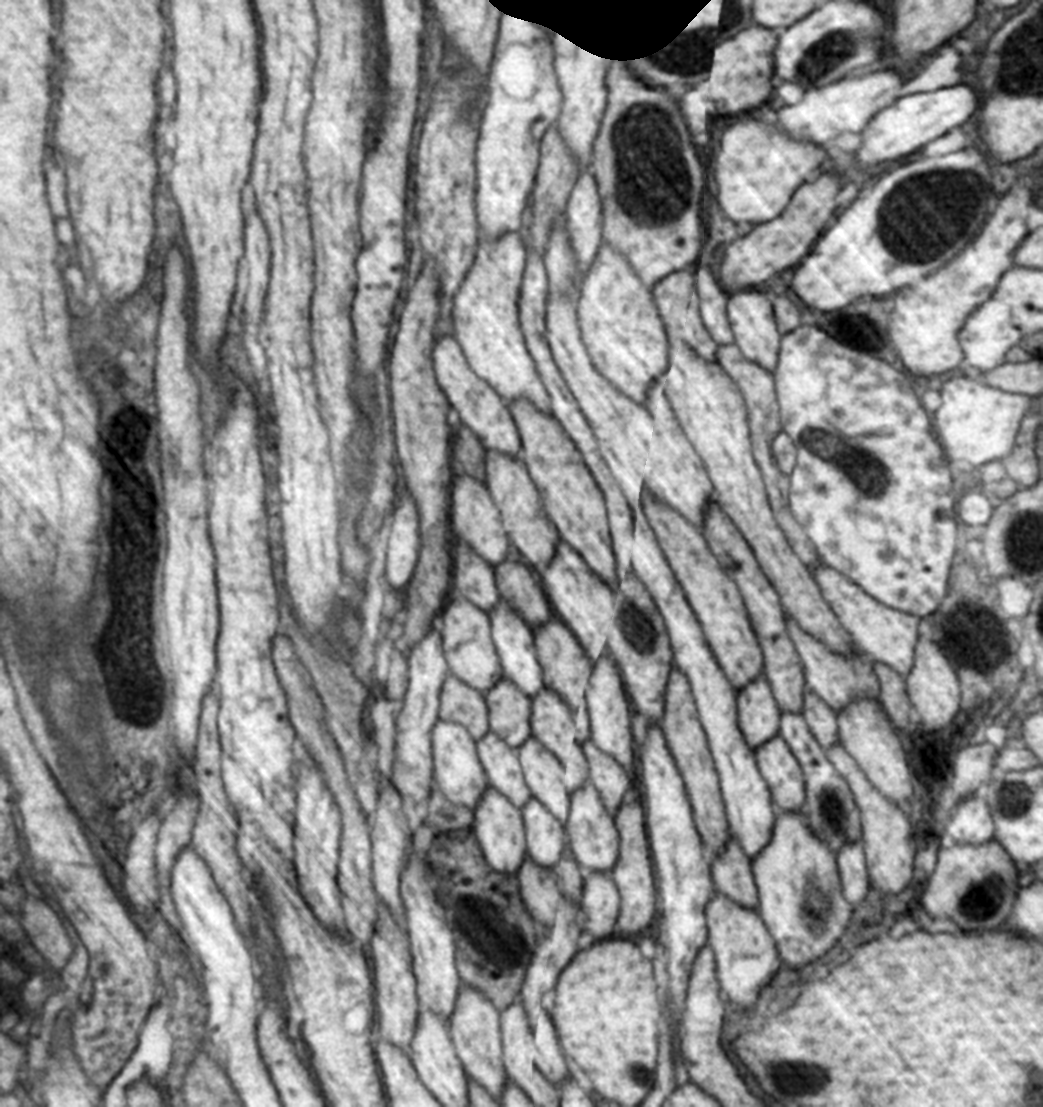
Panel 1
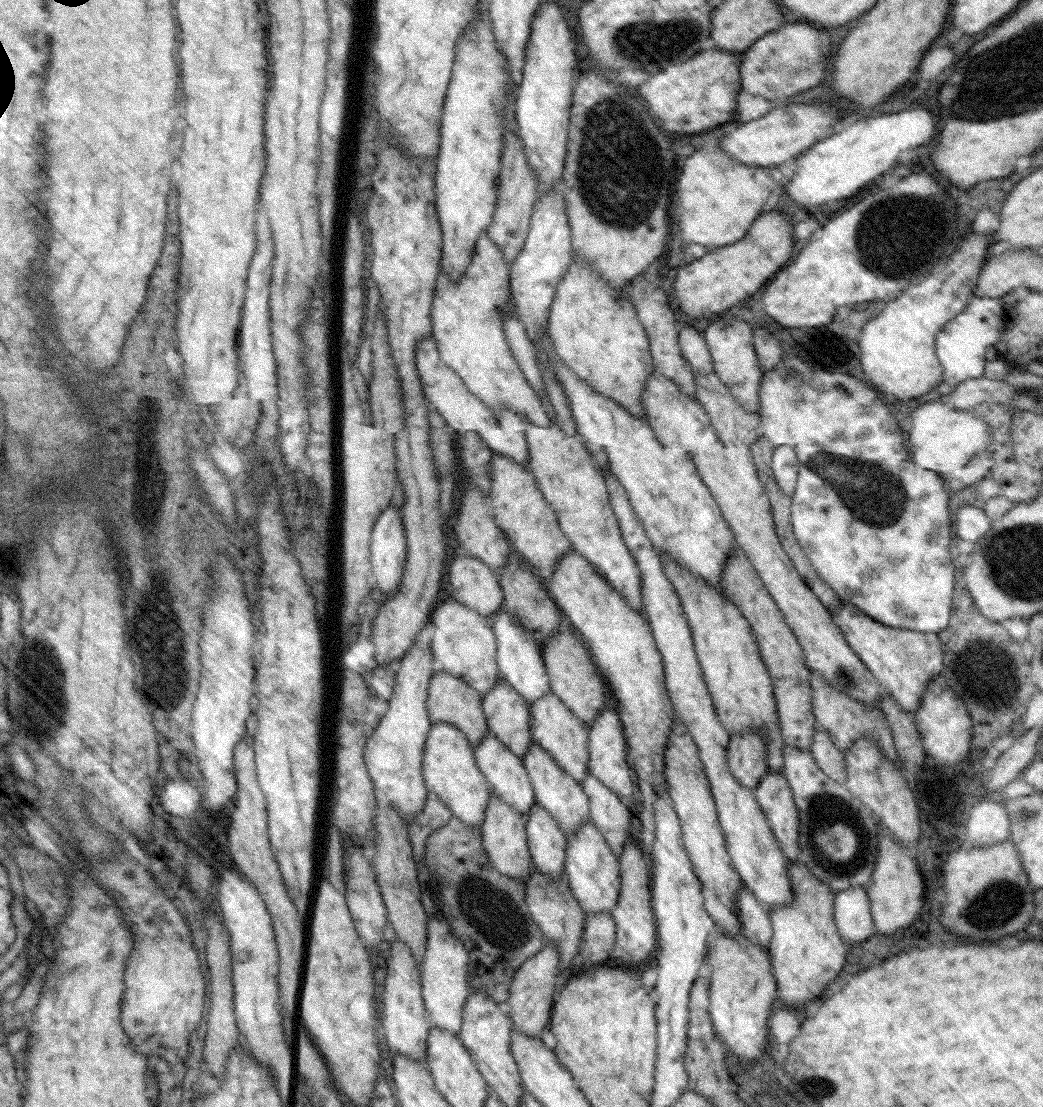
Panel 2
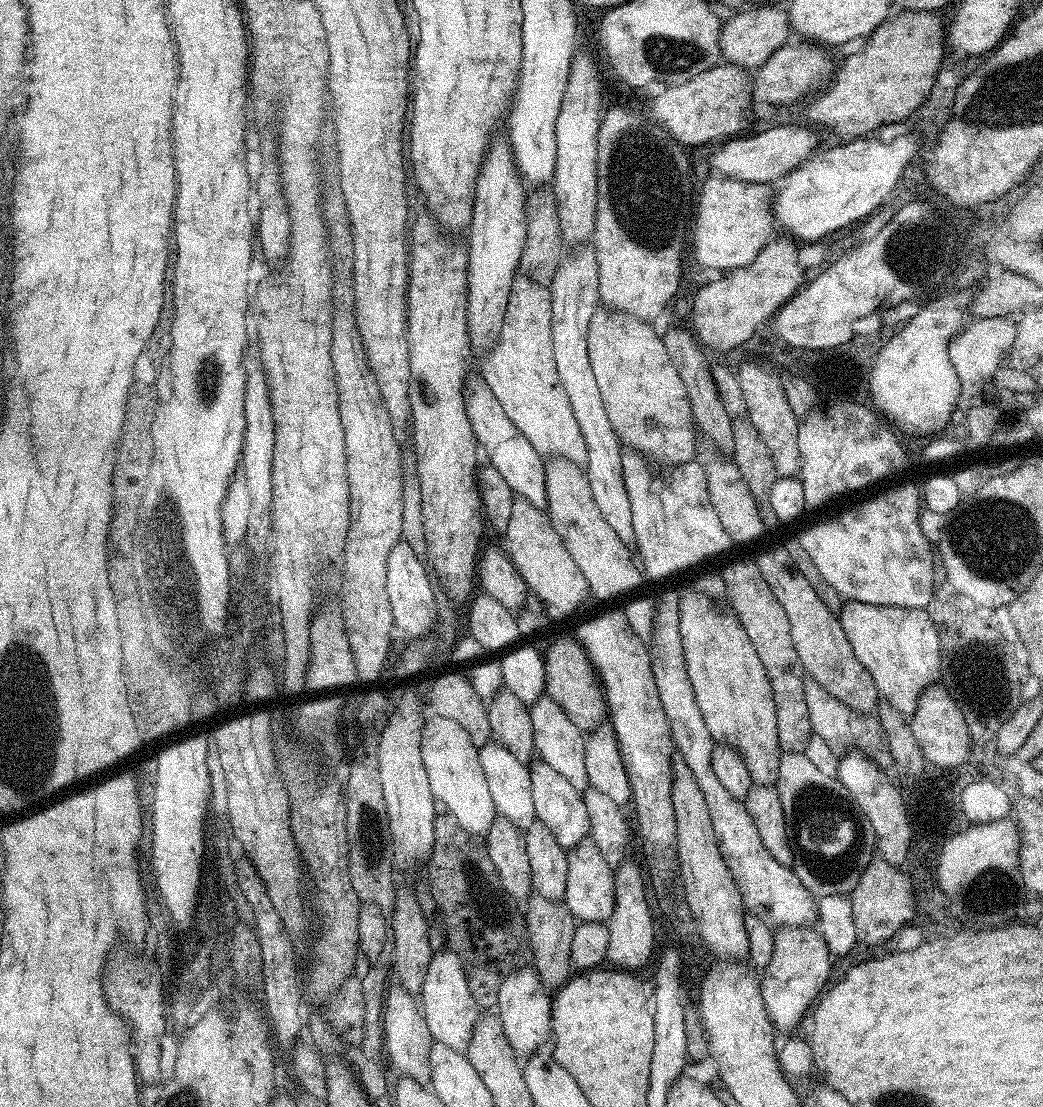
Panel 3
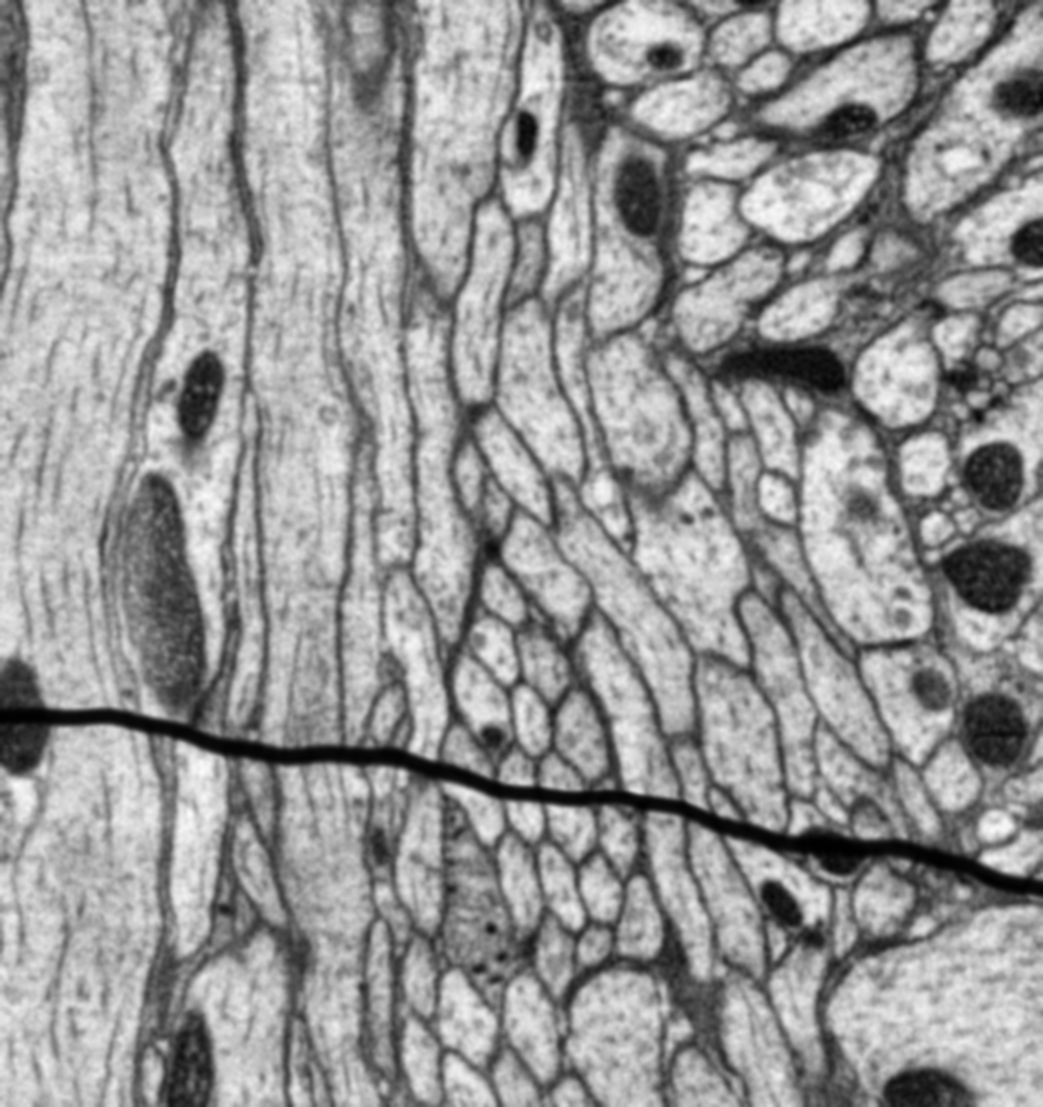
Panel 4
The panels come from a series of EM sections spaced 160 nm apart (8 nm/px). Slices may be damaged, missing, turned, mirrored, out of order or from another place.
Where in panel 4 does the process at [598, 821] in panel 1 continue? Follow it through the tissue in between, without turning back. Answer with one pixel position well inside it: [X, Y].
[601, 891]

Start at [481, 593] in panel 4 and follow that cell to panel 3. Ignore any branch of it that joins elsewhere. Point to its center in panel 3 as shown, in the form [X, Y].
[497, 575]

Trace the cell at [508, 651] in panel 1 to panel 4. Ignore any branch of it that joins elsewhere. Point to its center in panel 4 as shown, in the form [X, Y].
[533, 726]

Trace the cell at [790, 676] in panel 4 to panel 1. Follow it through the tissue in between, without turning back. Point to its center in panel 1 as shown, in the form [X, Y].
[737, 561]

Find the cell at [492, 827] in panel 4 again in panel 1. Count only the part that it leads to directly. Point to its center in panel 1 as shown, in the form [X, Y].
[457, 771]

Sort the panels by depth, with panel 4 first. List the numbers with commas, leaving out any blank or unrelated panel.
4, 3, 2, 1

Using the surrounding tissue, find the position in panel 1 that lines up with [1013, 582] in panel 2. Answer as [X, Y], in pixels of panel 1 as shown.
[1007, 565]

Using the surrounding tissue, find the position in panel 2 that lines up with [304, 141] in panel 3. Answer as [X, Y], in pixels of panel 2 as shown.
[319, 138]

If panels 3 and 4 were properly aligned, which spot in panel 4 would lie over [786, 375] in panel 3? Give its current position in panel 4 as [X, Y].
[778, 363]

